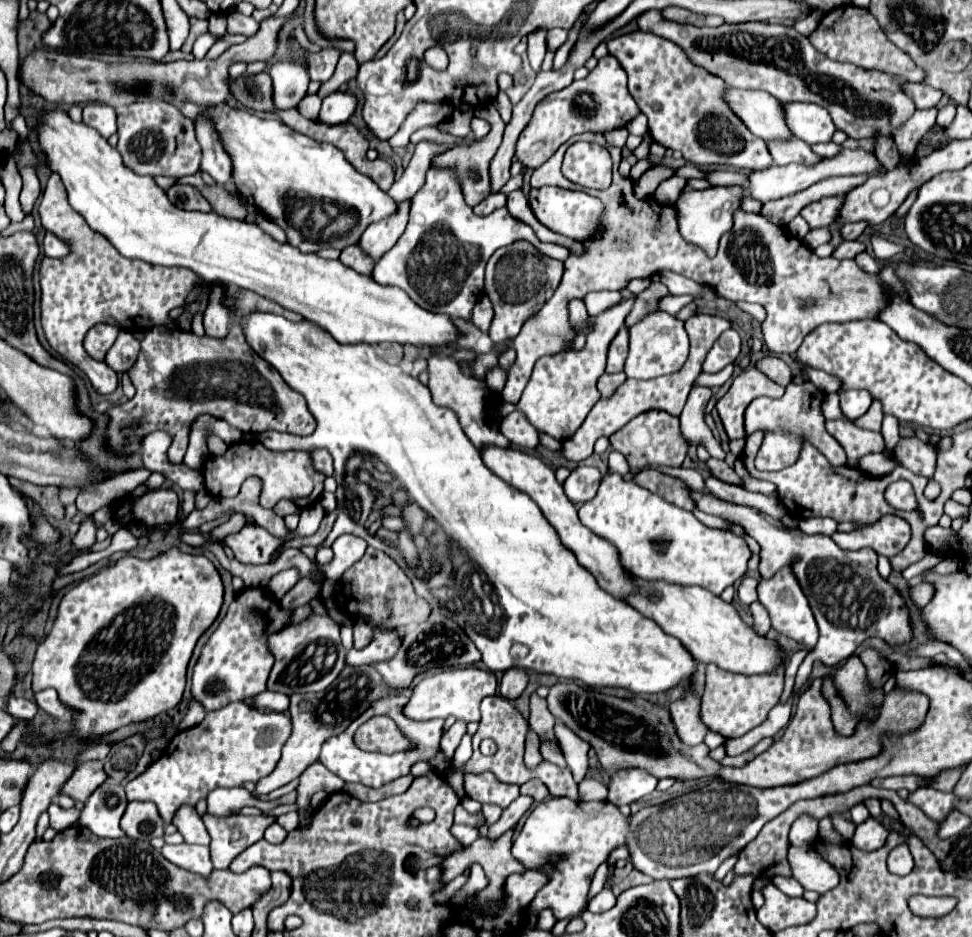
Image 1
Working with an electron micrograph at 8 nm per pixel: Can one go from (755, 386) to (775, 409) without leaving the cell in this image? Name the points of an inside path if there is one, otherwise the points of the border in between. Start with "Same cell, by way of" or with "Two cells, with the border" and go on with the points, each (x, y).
Two cells, with the border (747, 435), (745, 433), (744, 428), (744, 412), (746, 411), (746, 408), (755, 399), (761, 397), (780, 399), (785, 394), (785, 387)

